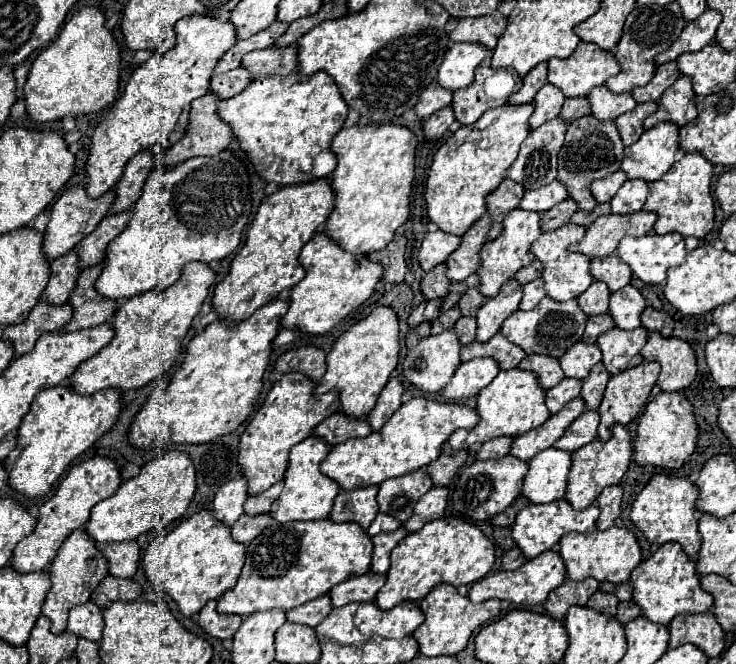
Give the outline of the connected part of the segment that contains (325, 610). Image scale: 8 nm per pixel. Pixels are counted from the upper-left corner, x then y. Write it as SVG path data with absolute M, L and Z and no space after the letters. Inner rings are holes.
M321 595L321 599L313 599L313 603L305 603L301 607L295 607L293 611L287 611L287 621L317 627L331 613L331 609L333 605L329 595Z

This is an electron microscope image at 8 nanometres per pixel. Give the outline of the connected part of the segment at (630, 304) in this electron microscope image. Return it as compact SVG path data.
M627 285L621 291L615 291L611 295L609 313L615 319L617 327L637 329L641 327L641 313L645 305L647 305L645 297L633 285Z

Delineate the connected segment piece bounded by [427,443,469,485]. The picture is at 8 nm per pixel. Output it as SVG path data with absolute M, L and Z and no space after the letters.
M445 443L439 459L429 463L427 471L435 485L449 485L453 481L453 477L457 475L457 471L467 463L467 459L469 459L467 449L453 449Z

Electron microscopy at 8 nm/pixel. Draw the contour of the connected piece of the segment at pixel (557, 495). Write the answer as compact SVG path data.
M549 447L549 449L537 453L529 461L529 473L525 475L521 493L531 503L549 503L549 501L563 499L565 497L565 491L567 491L567 477L569 477L569 467L571 465L573 465L573 459L571 459L571 453L569 451L561 451L561 449Z

